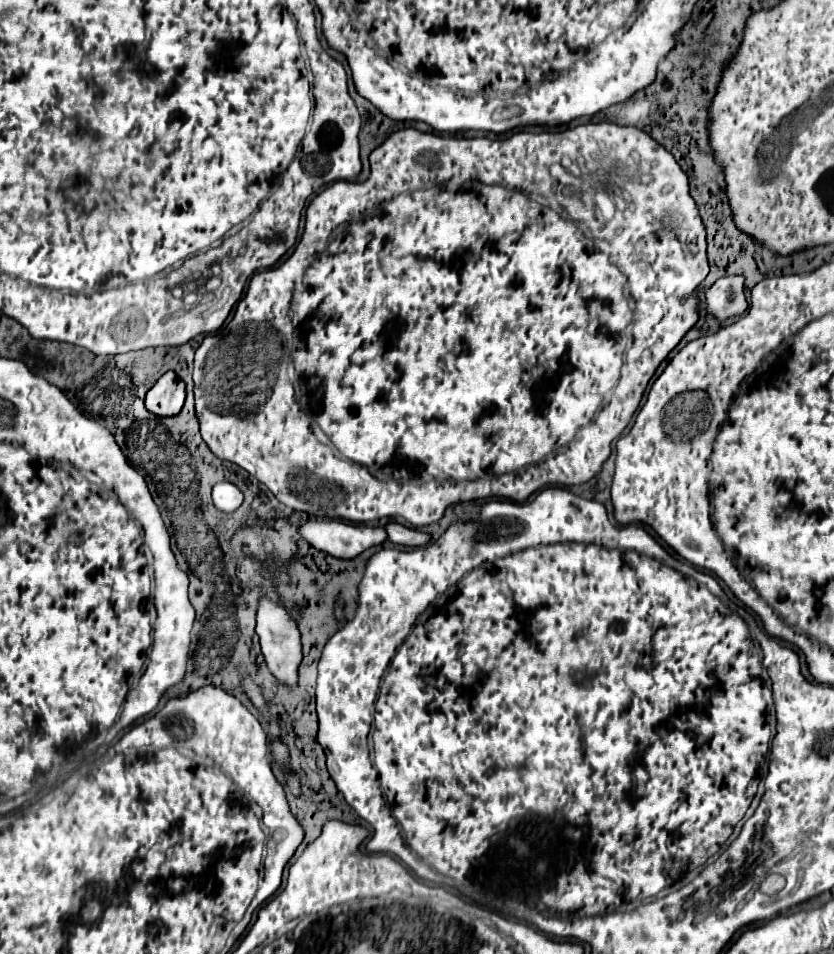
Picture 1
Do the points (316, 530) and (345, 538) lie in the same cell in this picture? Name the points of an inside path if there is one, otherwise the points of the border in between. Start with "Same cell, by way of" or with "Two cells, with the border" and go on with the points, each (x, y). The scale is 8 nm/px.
Same cell, by way of (332, 527)

